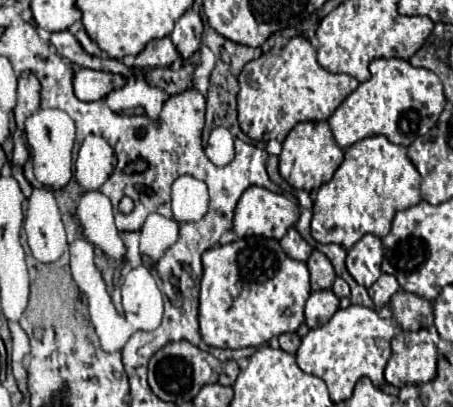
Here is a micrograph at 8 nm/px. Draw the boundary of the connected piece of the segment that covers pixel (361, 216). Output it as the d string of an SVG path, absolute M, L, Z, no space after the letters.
M370 136L362 142L352 144L346 154L344 162L336 170L330 182L322 184L316 200L314 200L314 216L312 216L312 236L316 242L322 244L338 244L346 250L352 248L364 234L376 234L384 238L390 232L392 218L398 210L406 210L410 206L416 206L420 202L420 174L410 162L406 148L392 144L384 136Z

